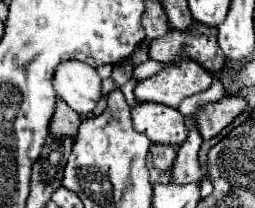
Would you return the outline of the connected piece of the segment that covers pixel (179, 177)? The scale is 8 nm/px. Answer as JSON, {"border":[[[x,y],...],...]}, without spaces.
{"border":[[[186,119],[186,125],[188,125],[188,137],[180,145],[176,163],[172,167],[172,181],[180,183],[180,185],[196,183],[196,181],[202,181],[206,177],[204,169],[198,163],[198,149],[200,149],[202,137],[200,137],[192,119]]]}

